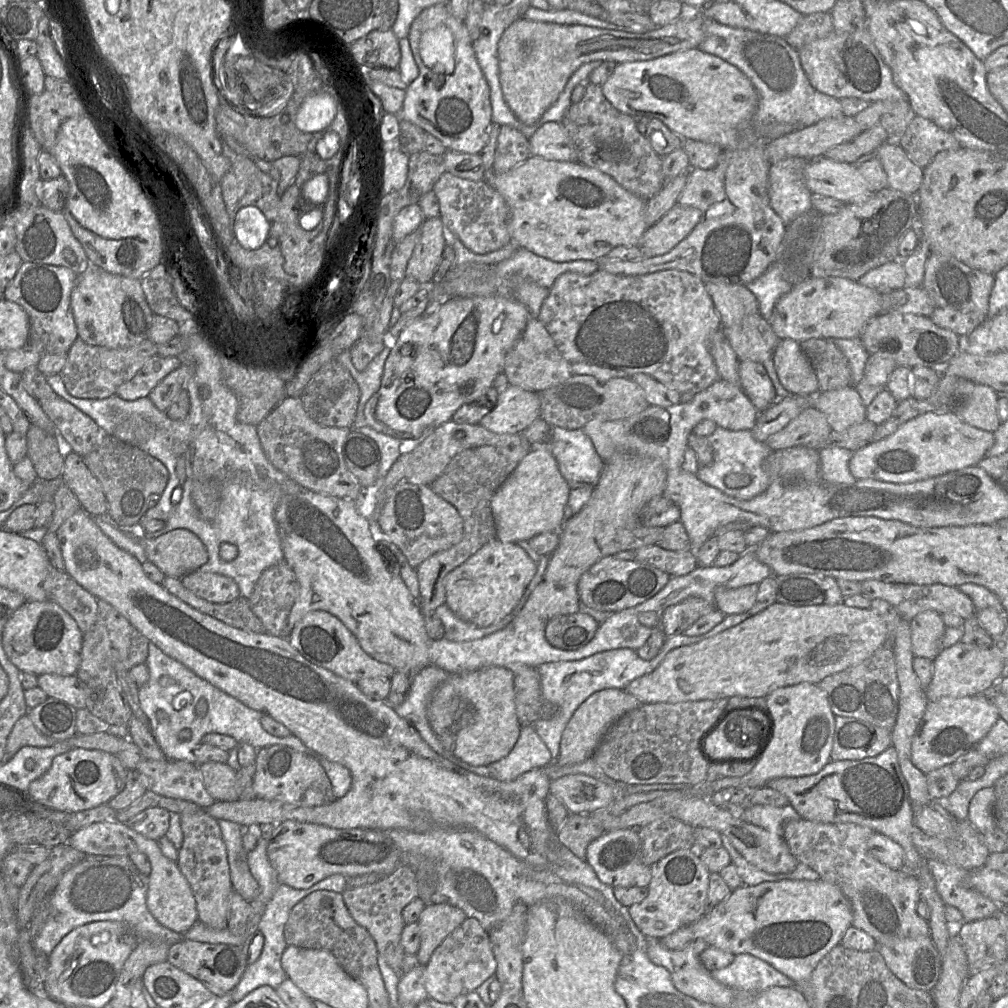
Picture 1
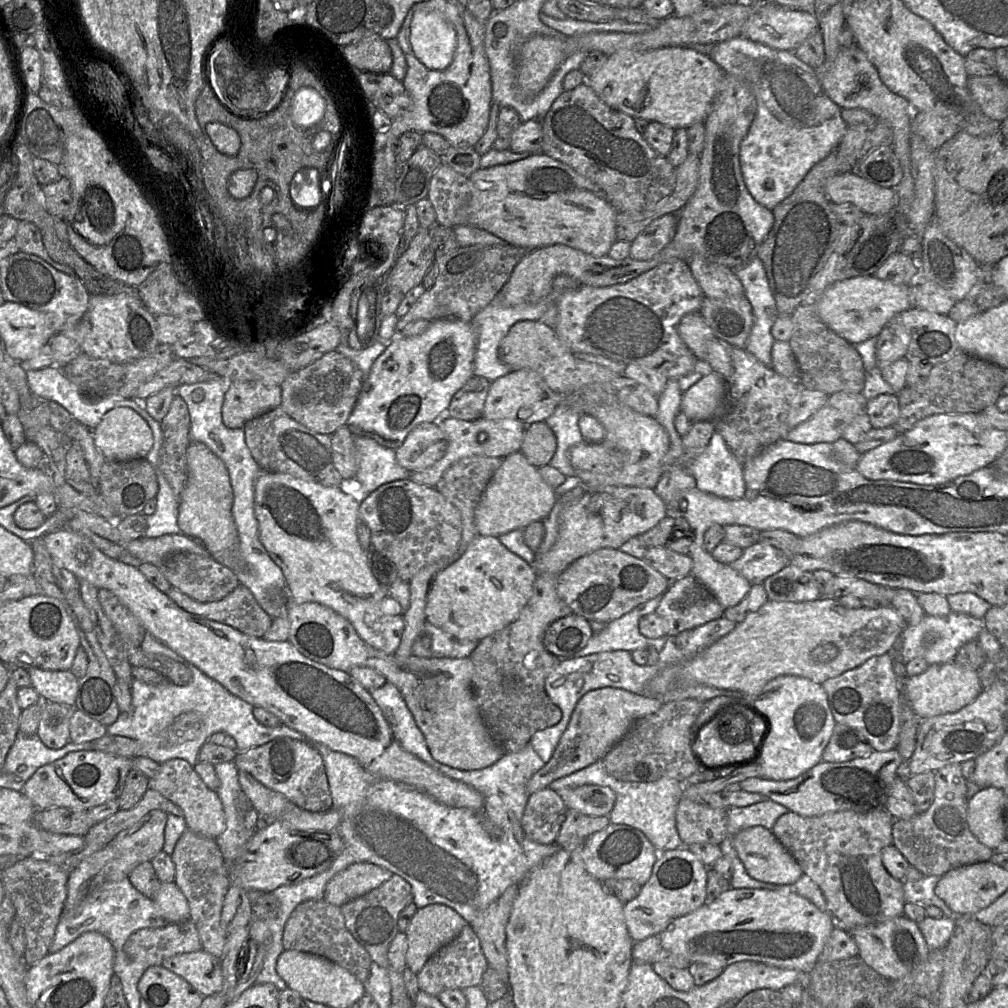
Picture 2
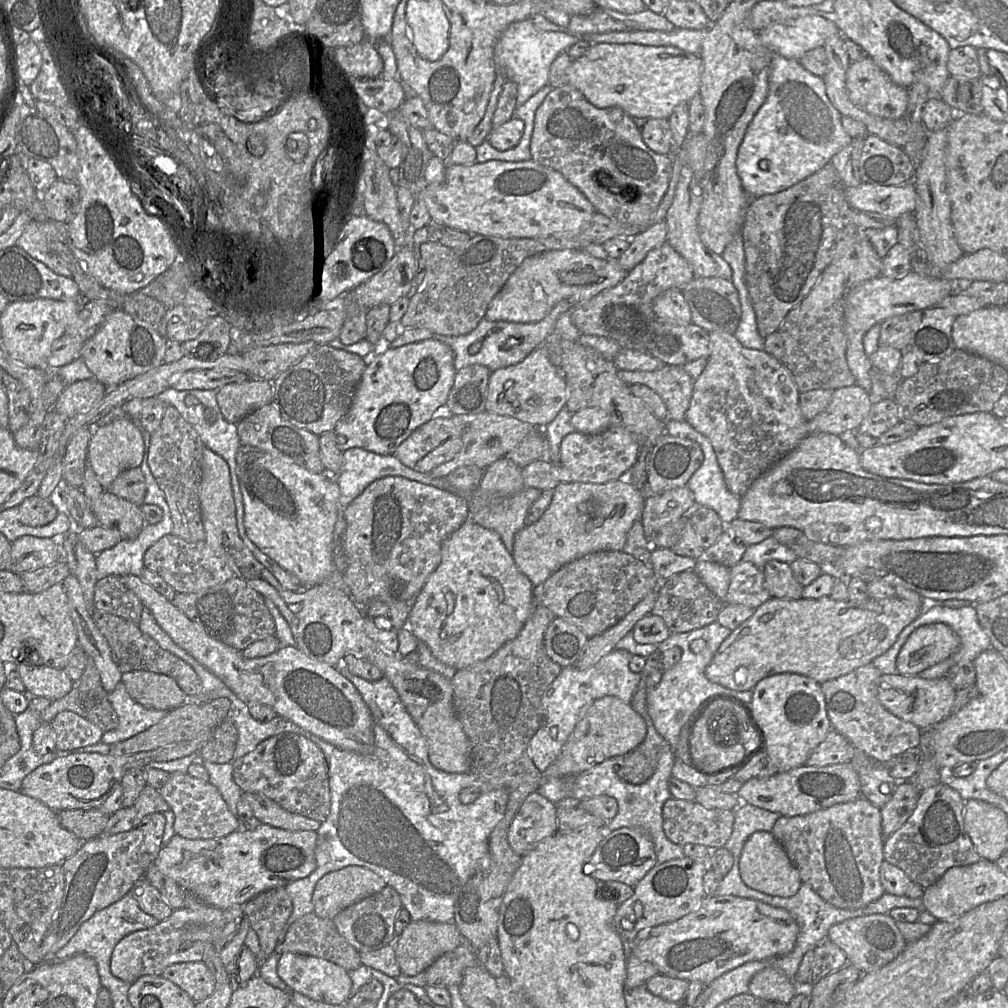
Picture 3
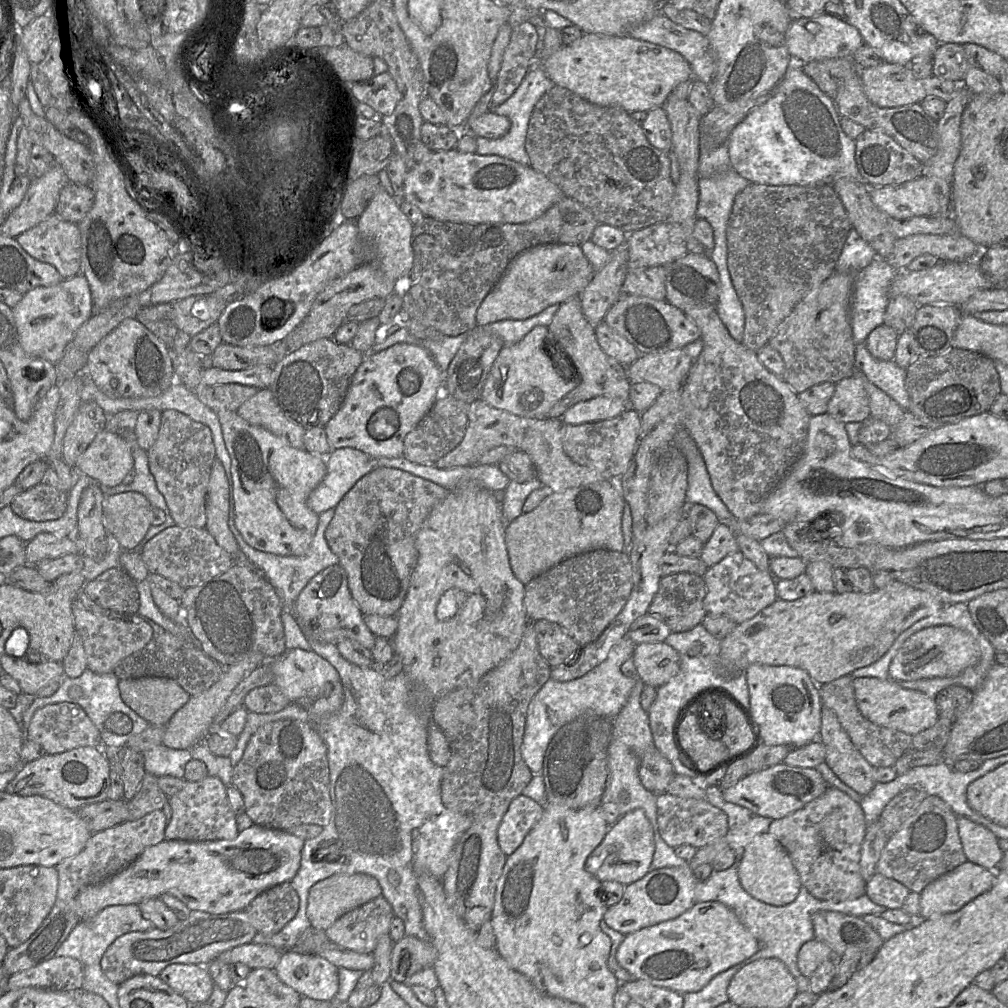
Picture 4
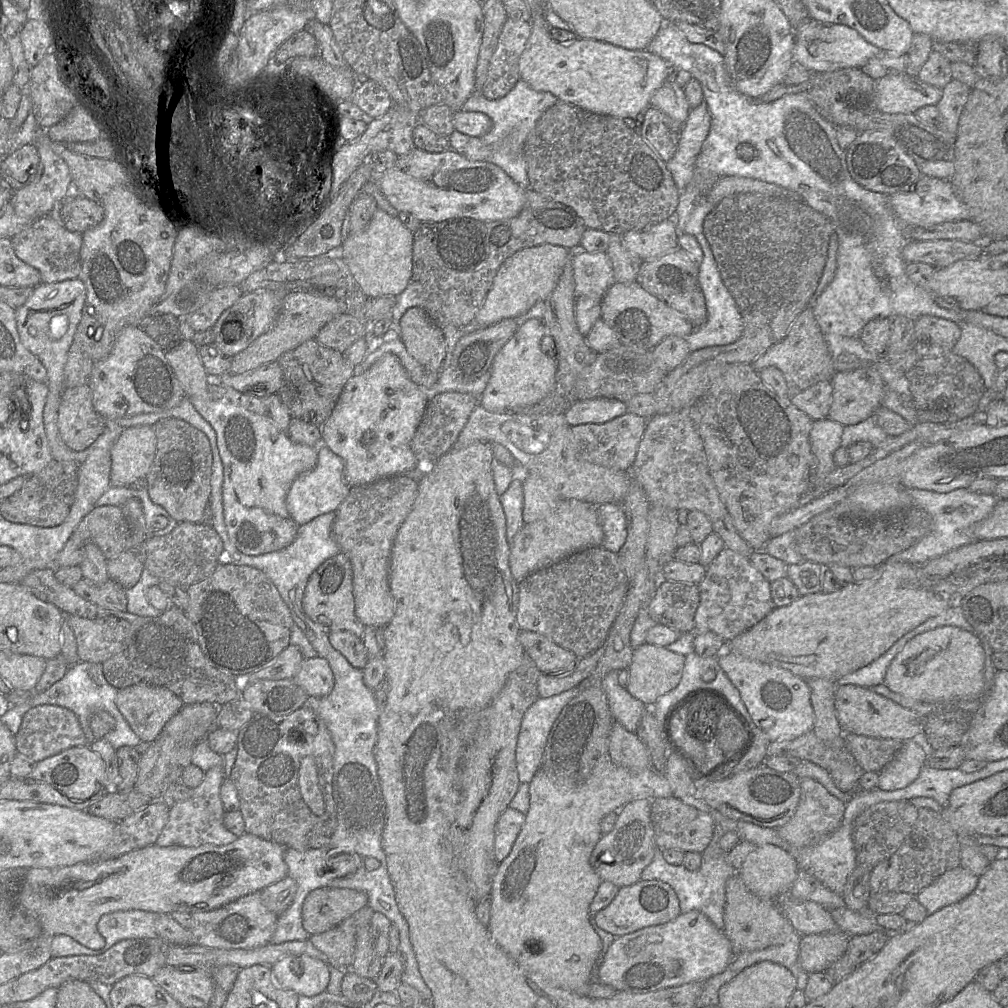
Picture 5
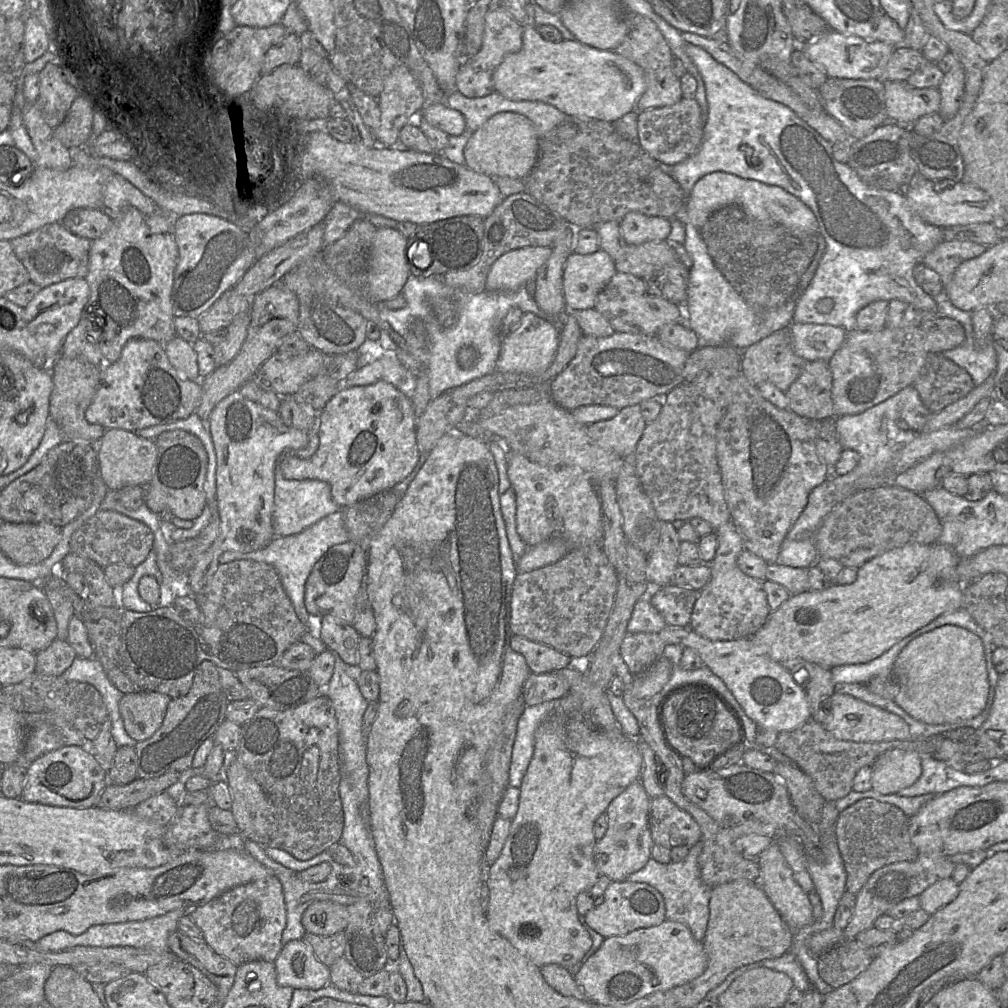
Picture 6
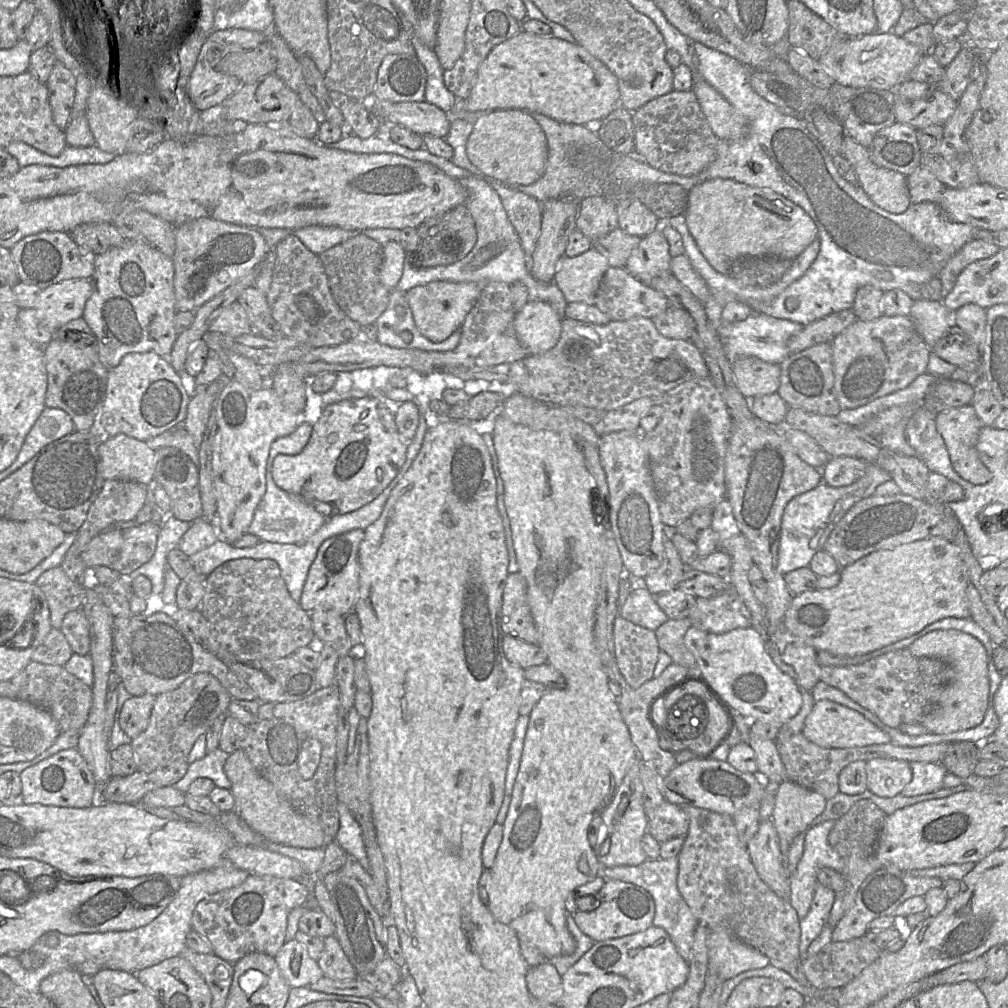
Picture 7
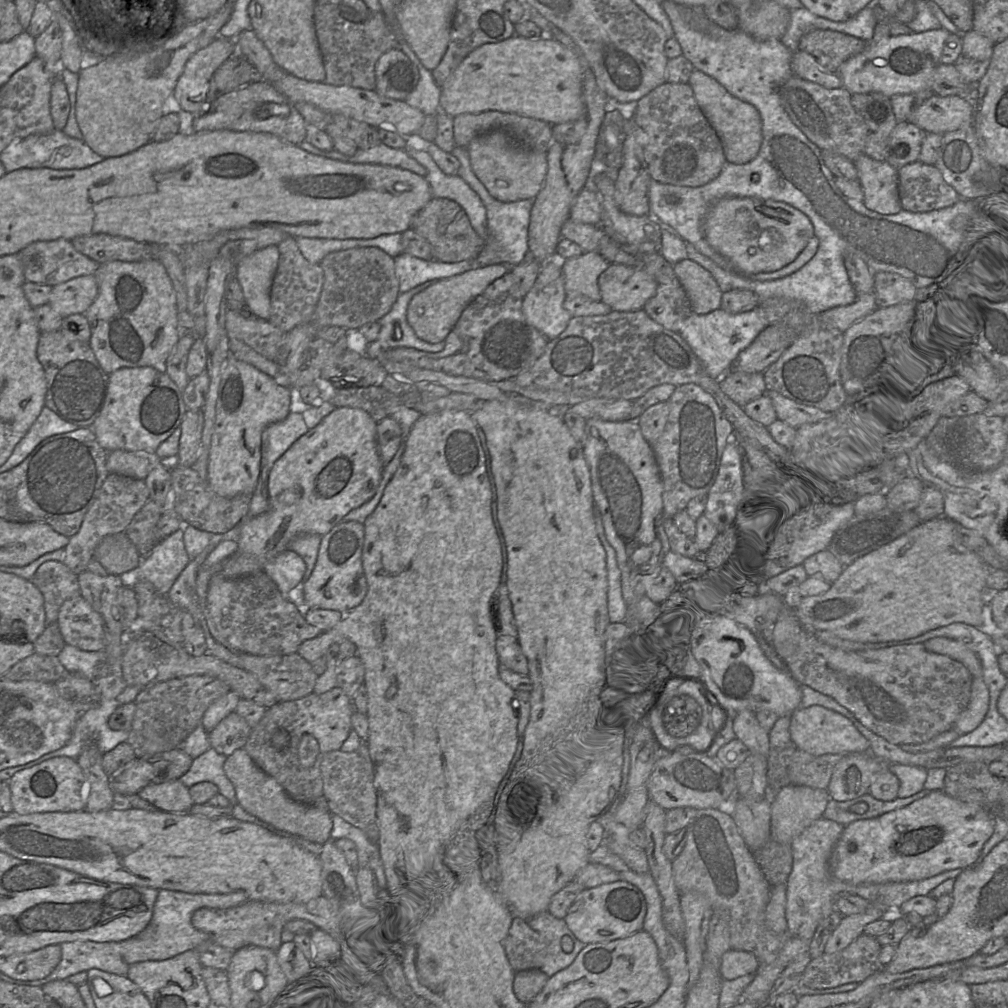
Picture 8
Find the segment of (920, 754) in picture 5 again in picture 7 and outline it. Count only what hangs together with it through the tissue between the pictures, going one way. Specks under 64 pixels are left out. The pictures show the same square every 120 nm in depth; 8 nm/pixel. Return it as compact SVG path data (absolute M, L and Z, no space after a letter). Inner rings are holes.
M875 758L867 762L867 789L879 797L891 798L901 793L912 779L905 760Z

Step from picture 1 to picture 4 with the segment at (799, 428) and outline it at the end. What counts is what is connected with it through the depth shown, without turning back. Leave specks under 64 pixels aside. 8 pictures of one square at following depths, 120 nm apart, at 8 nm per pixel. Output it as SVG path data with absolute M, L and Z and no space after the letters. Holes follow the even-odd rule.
M851 376L836 383L827 412L838 421L864 423L870 418L870 403L858 376Z

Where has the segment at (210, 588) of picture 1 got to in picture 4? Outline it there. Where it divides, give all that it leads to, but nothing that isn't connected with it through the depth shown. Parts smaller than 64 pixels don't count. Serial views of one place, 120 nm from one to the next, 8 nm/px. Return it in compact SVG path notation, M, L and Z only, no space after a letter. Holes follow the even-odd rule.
M169 527L151 538L141 550L141 558L149 575L160 575L185 590L205 583L229 570L234 561L206 528Z

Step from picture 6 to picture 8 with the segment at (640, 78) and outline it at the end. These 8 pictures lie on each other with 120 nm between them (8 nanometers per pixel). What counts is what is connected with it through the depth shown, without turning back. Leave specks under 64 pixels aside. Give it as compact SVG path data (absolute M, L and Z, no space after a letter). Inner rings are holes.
M515 33L501 42L484 44L473 50L441 86L440 107L451 117L463 113L500 111L550 124L575 121L585 113L582 65L574 52L551 36L531 40Z

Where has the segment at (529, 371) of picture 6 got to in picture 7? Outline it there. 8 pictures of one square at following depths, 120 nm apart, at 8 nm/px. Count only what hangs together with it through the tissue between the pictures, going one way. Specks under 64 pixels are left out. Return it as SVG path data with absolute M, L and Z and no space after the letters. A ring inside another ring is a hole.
M530 301L516 315L517 338L529 355L552 349L562 333L563 318L546 302Z

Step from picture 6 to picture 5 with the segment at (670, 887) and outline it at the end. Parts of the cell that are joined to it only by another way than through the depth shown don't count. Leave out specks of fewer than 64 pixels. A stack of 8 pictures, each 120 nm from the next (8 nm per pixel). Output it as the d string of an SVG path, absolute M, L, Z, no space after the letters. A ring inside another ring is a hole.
M716 830L713 839L701 853L701 866L696 871L690 871L683 865L668 864L663 856L662 849L655 850L654 857L647 865L640 876L640 880L658 880L668 884L675 892L681 913L693 910L702 912L720 930L724 927L724 907L725 907L725 885L727 880L733 876L737 870L727 861L728 852L723 852L719 846L719 838L722 833Z

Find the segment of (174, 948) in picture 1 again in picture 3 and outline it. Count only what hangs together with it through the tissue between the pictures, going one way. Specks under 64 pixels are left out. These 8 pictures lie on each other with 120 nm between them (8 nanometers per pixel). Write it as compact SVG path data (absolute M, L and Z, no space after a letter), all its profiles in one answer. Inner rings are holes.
M203 961L171 964L161 976L179 986L196 1003L208 998L216 989L215 977Z

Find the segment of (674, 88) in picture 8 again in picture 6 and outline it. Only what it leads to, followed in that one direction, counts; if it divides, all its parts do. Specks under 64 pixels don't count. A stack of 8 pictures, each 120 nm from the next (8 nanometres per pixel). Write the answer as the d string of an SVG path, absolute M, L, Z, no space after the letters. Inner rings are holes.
M682 98L675 105L647 109L638 114L638 143L660 165L675 166L693 156L704 133L704 118L697 101Z

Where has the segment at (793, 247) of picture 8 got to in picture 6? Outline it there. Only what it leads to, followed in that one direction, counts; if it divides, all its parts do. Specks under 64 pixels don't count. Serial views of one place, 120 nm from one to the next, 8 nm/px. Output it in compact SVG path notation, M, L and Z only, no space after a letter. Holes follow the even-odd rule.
M713 172L701 178L688 195L684 209L688 222L701 230L715 211L728 205L737 205L751 219L779 225L795 235L818 234L815 215L800 199L780 187L744 179L726 172Z

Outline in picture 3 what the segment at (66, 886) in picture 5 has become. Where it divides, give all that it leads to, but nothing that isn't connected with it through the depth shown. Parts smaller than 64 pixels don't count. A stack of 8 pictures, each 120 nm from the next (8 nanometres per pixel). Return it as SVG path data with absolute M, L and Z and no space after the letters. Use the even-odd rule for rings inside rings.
M261 824L253 831L238 830L225 837L214 839L187 839L175 835L164 845L154 865L173 879L181 889L189 891L205 904L226 910L233 905L245 905L260 893L309 876L317 867L315 850L317 831L288 831Z

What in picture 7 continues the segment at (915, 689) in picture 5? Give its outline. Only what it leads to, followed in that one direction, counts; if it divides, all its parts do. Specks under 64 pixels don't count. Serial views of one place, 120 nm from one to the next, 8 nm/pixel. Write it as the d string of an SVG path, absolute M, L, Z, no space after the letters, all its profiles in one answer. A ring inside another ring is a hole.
M935 630L915 640L908 650L917 657L934 657L947 662L952 677L936 706L923 717L921 724L934 734L947 734L974 728L986 714L989 702L990 681L987 652L974 636L959 630Z

